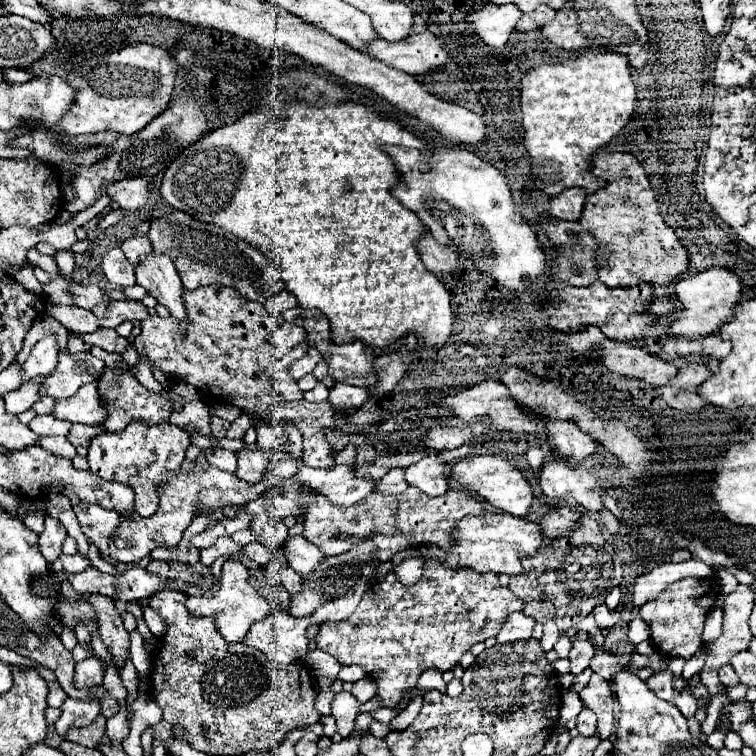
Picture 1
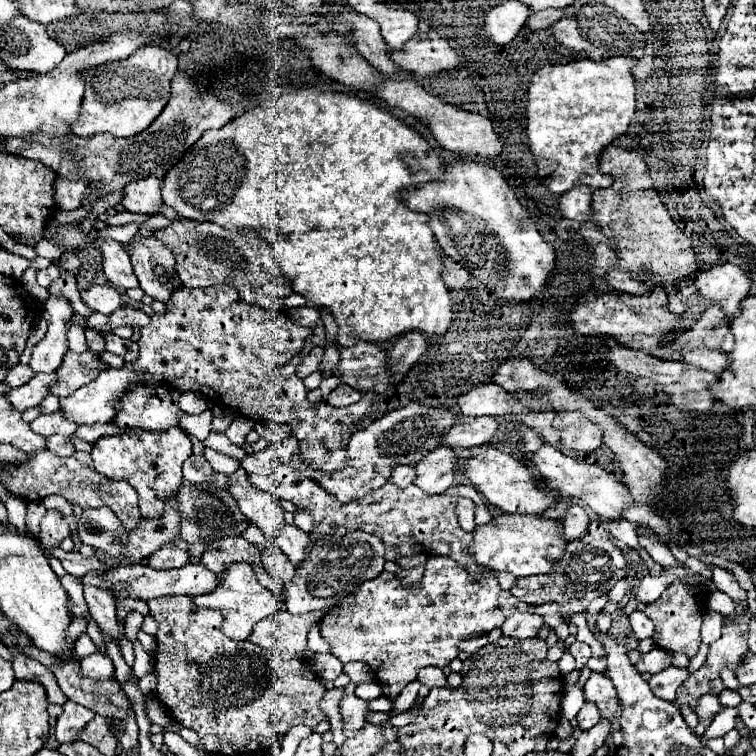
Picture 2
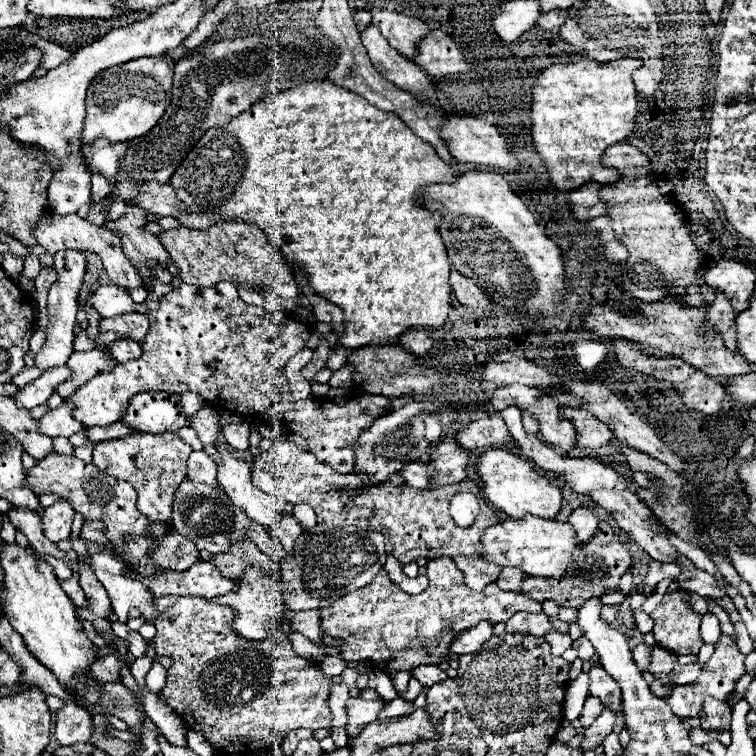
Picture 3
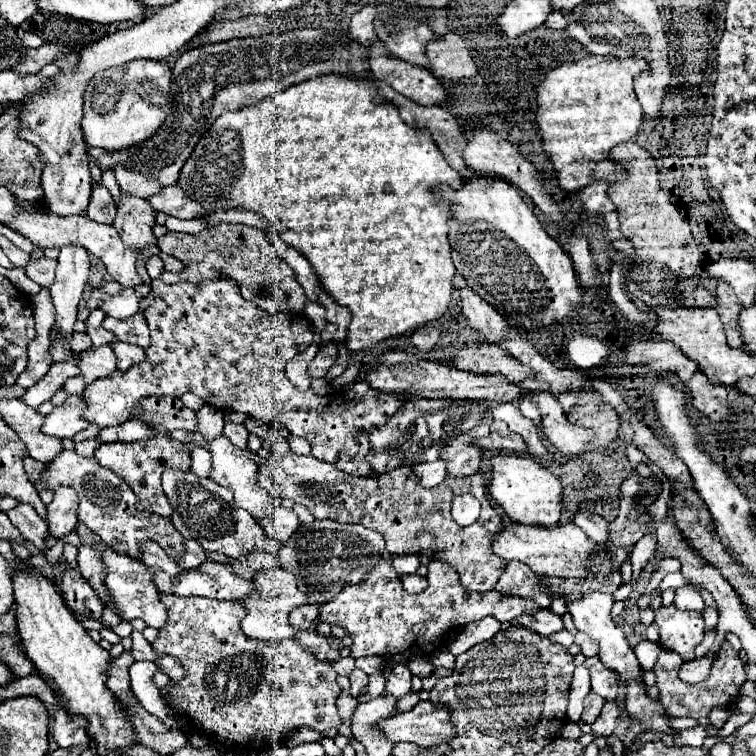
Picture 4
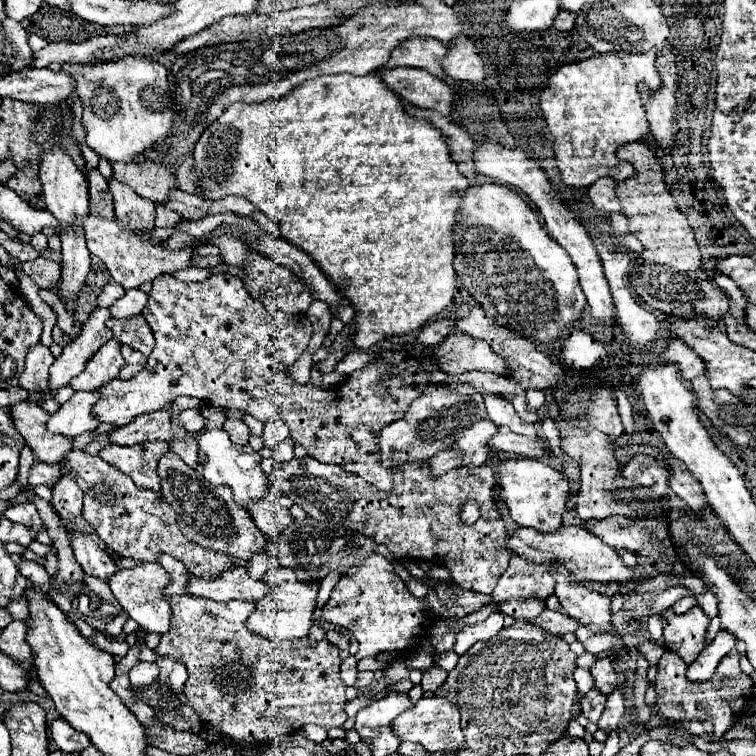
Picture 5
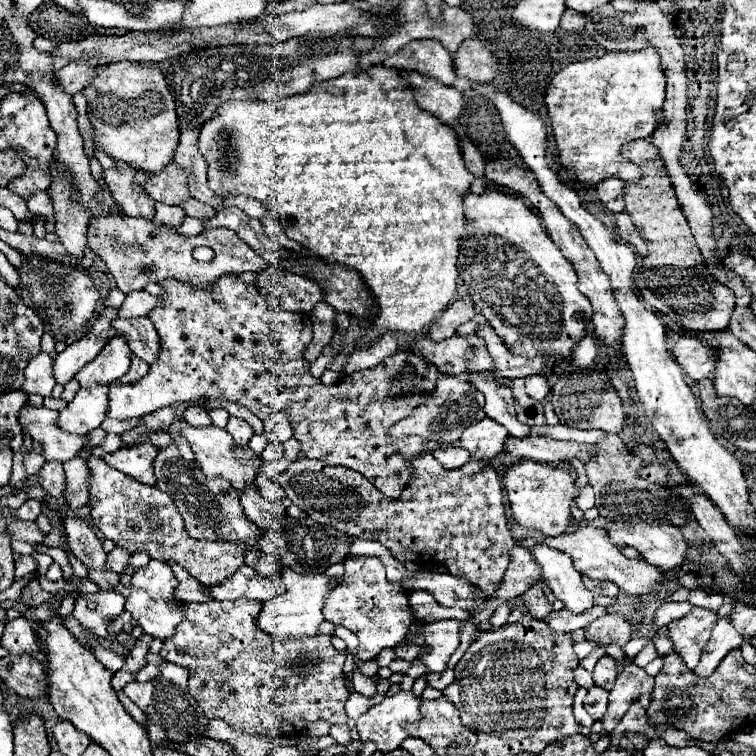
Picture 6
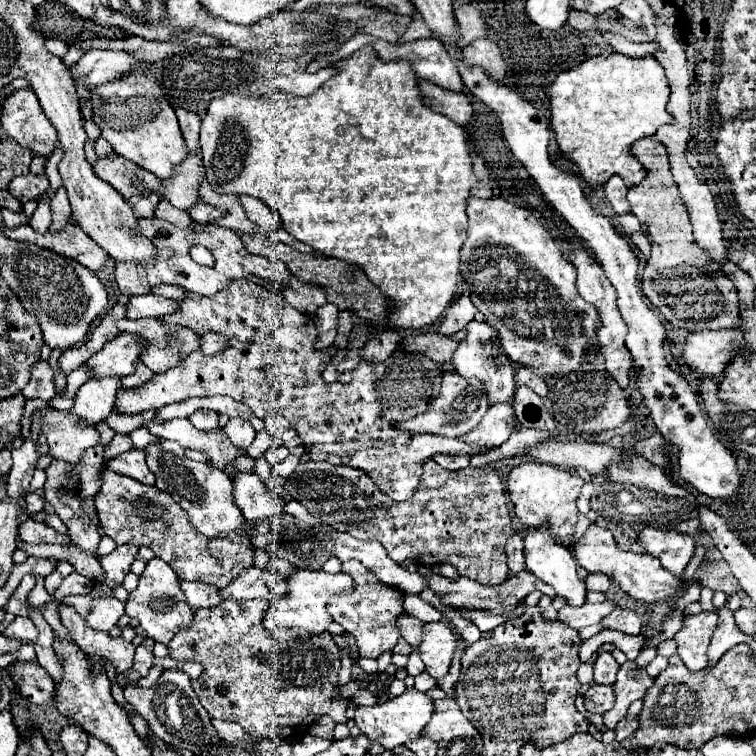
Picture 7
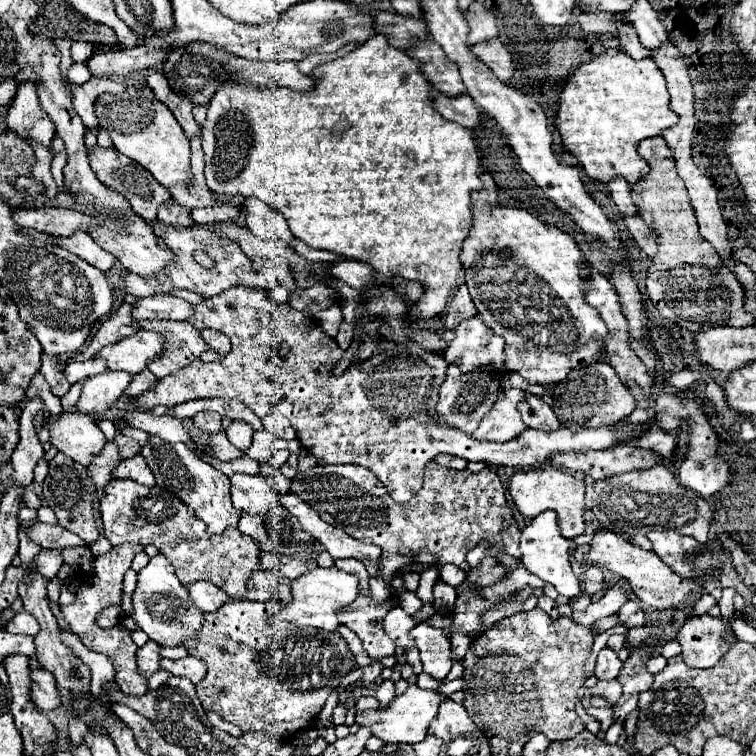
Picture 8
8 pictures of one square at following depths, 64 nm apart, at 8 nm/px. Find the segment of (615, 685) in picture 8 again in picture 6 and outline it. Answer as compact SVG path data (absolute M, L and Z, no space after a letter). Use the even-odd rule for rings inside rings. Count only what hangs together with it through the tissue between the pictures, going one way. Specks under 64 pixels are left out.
M592 686L588 690L588 696L584 700L584 708L586 712L594 718L594 720L600 720L608 708L608 692L604 688L598 688L598 686Z

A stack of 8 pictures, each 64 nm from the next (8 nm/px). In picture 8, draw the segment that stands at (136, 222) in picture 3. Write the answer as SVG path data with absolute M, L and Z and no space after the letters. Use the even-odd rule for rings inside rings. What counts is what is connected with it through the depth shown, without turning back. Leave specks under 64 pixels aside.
M94 146L90 152L88 152L88 158L90 158L90 166L94 170L94 174L98 176L98 180L108 186L110 190L122 194L134 212L138 212L138 216L142 216L144 220L156 220L156 212L158 212L158 206L164 206L172 196L166 188L162 188L154 178L152 174L142 168L138 162L130 160L128 156L122 156L116 148L100 148L100 146Z

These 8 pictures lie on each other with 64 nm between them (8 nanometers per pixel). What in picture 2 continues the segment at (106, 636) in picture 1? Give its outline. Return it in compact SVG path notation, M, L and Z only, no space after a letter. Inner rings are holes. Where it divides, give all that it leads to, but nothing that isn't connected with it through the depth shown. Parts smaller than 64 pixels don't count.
M84 584L84 598L88 602L90 616L96 620L96 624L114 636L116 640L120 638L122 630L118 628L118 618L116 618L116 606L106 588L94 588L90 584Z

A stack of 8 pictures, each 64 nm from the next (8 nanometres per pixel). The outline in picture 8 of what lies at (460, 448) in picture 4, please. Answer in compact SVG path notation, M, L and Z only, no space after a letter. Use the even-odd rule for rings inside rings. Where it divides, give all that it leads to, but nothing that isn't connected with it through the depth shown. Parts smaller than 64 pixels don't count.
M514 388L506 390L504 396L488 412L488 416L480 422L474 436L478 436L480 440L506 442L514 438L518 432L522 432L526 426L520 418L518 404L522 404L524 398L526 398L526 392L522 390L514 390Z

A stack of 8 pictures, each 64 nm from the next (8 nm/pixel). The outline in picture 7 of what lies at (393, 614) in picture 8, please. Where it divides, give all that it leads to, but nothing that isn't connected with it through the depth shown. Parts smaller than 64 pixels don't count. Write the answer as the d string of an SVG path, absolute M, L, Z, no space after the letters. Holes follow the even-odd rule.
M402 614L398 620L398 630L400 630L400 636L410 644L410 646L418 646L422 642L422 622L414 616L408 616L408 614Z

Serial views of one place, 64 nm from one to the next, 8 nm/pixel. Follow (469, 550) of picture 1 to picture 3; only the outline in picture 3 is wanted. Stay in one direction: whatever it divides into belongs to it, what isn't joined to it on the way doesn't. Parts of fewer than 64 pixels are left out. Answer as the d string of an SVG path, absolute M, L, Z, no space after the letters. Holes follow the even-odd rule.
M471 493L457 494L450 502L450 515L459 526L471 526L479 511L477 498ZM524 516L522 520L506 520L500 522L494 528L488 528L482 534L484 550L482 554L502 566L518 566L526 574L532 576L548 576L548 578L562 578L566 576L568 564L572 562L574 550L582 544L578 542L578 536L574 528L568 522L556 522L556 520L542 520L534 516Z

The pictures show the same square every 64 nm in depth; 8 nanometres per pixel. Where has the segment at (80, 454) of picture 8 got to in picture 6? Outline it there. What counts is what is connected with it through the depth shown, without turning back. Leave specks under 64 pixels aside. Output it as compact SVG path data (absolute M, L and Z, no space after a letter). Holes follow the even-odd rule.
M22 408L20 424L26 426L26 432L32 440L44 446L46 462L68 462L72 460L86 444L86 434L70 434L56 424L58 412L48 408Z

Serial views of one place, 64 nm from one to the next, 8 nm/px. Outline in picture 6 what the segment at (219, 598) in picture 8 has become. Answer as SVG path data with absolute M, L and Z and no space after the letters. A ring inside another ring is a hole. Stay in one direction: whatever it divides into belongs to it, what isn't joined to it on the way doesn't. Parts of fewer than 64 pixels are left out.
M170 564L174 570L174 576L178 578L180 586L178 586L178 598L182 598L182 602L210 602L214 600L204 584L194 582L178 564ZM182 594L182 596L180 596Z

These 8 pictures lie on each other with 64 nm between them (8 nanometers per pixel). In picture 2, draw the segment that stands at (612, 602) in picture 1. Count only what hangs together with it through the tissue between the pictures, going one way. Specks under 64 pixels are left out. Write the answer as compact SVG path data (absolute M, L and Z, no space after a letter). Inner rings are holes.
M620 578L618 584L608 594L610 594L610 600L612 602L620 602L626 596L630 596L630 582L628 582L628 578Z

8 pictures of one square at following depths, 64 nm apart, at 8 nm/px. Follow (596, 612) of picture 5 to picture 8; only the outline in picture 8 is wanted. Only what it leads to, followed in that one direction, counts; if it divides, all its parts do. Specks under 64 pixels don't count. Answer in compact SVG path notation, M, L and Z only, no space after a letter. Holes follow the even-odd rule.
M544 510L538 516L534 516L532 520L528 520L528 524L524 526L522 536L520 536L520 550L522 550L522 562L524 562L526 570L536 574L544 582L552 584L558 590L558 594L572 598L580 592L580 582L572 574L570 560L568 560L570 542L560 534L558 516L552 510Z

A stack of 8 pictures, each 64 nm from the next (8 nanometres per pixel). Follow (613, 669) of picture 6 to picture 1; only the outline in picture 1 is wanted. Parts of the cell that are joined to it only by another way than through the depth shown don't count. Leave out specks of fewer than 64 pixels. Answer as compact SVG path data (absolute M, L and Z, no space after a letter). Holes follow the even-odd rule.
M592 674L588 686L580 692L584 706L592 708L598 716L598 732L614 732L614 692L610 682Z

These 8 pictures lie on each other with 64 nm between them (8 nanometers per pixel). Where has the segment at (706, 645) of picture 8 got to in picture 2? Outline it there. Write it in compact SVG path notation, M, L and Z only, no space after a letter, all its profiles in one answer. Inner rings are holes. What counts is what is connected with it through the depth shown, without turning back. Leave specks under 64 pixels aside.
M680 579L670 584L656 602L648 604L646 616L656 626L656 632L654 632L656 646L668 652L682 652L688 656L696 656L700 648L700 624L702 624L702 614L704 614L702 612L704 602L706 602L706 596L698 592L690 592L690 588L686 588L685 583Z

